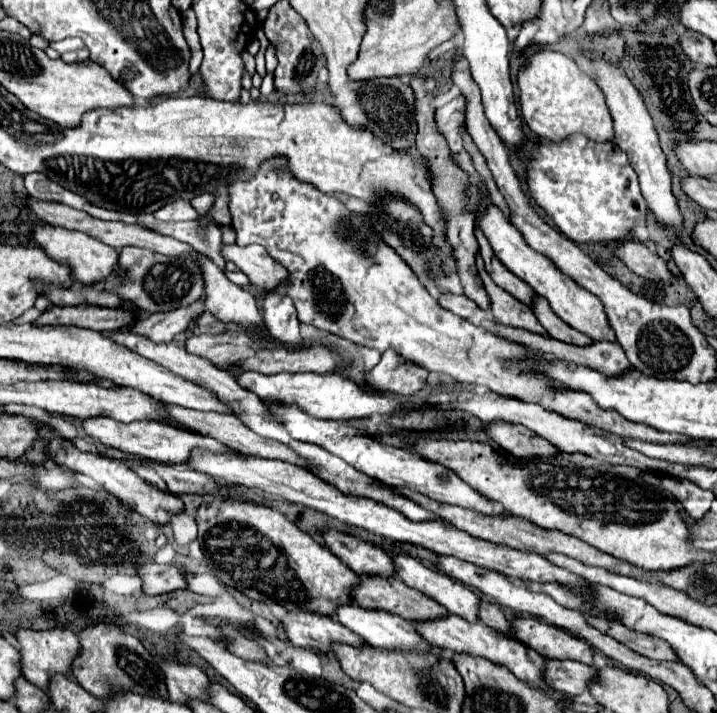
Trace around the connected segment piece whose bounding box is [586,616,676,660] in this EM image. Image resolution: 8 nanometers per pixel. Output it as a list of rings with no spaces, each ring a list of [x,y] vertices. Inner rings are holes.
[[[586,616],[586,622],[600,630],[602,634],[612,636],[614,640],[618,640],[620,644],[628,646],[630,650],[652,658],[652,660],[676,660],[676,654],[672,652],[672,648],[666,642],[660,642],[660,638],[652,638],[650,634],[640,634],[640,632],[632,632],[624,626],[620,626],[618,622],[610,622],[604,618],[594,618],[594,616]]]

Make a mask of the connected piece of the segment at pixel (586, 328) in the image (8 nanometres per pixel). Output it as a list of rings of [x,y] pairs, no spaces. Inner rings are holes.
[[[490,204],[488,212],[480,218],[478,224],[484,230],[488,242],[492,244],[494,254],[502,260],[502,264],[510,272],[514,272],[518,278],[522,278],[524,282],[528,282],[536,294],[544,296],[550,302],[550,308],[554,310],[554,314],[558,318],[562,318],[568,326],[572,326],[574,330],[586,334],[592,340],[598,340],[598,342],[616,342],[616,336],[612,334],[612,328],[608,324],[608,318],[604,314],[604,304],[600,302],[600,298],[596,298],[588,290],[576,286],[572,282],[572,278],[568,278],[566,274],[562,274],[546,256],[542,256],[536,250],[532,250],[524,242],[522,234],[510,224],[510,220],[504,216],[504,212],[500,208],[496,208],[494,204]]]

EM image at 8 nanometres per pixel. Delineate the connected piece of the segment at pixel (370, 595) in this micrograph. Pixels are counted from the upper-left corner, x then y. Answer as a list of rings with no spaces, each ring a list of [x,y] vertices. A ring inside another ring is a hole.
[[[362,578],[362,584],[352,590],[352,598],[358,606],[372,610],[386,610],[408,622],[430,622],[446,618],[444,606],[424,598],[418,590],[412,590],[400,582],[400,578]]]

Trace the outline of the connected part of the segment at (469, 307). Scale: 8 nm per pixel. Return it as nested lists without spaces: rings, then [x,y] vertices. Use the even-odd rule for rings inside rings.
[[[442,294],[440,300],[438,300],[440,306],[444,306],[446,310],[462,316],[462,318],[470,318],[472,312],[478,310],[478,304],[472,302],[470,298],[466,298],[464,294],[462,296],[454,296],[454,294]]]

